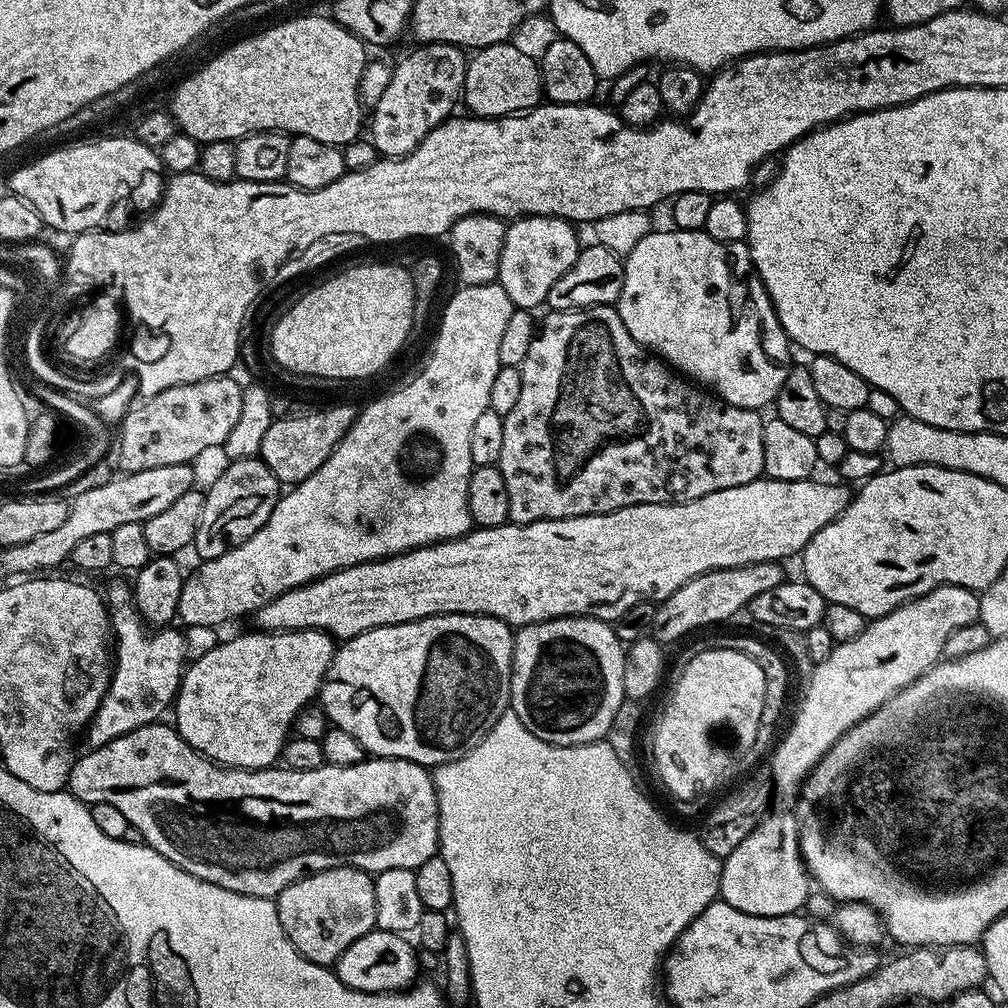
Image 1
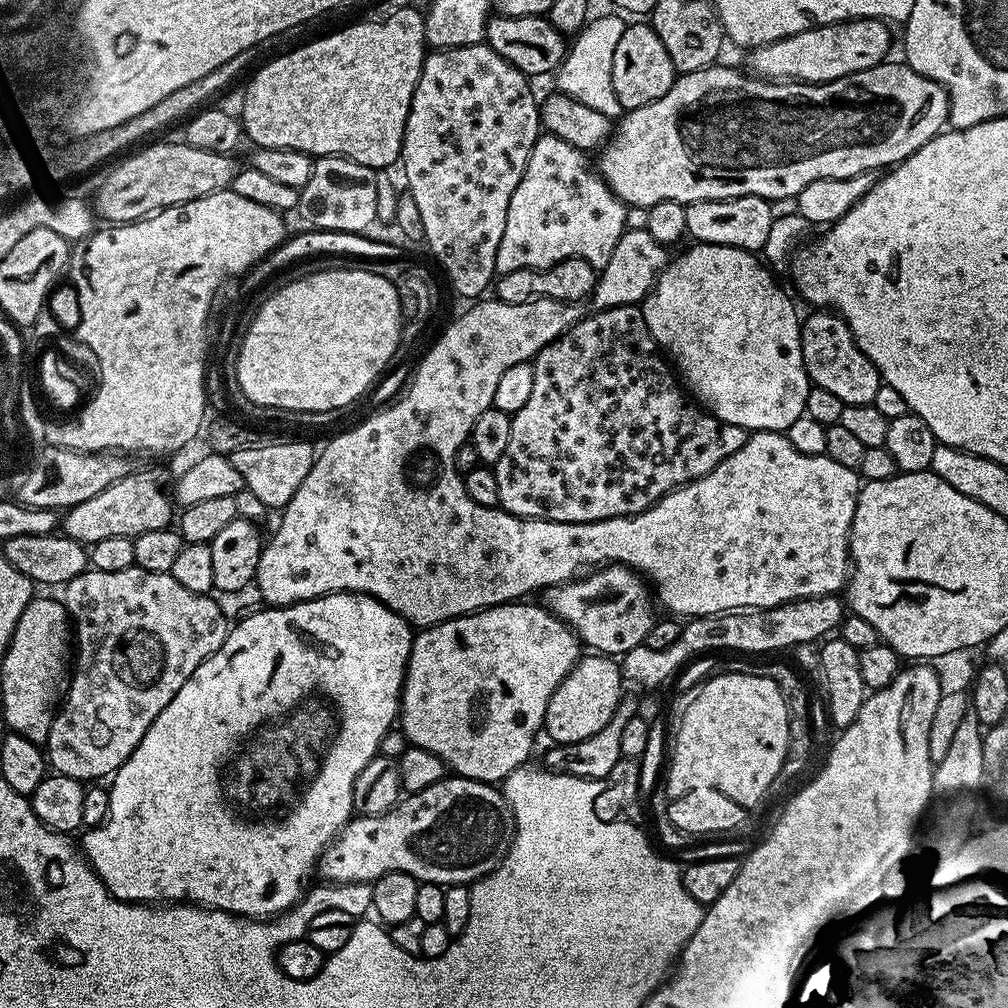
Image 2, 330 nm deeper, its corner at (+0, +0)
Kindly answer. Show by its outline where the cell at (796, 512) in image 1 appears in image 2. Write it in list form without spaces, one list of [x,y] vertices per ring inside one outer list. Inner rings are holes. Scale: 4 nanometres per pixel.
[[[605,564],[589,571],[583,578],[546,588],[542,593],[542,604],[576,633],[585,649],[601,656],[624,657],[647,641],[644,639],[652,628],[654,600],[649,585],[639,572],[625,568],[623,564]]]

